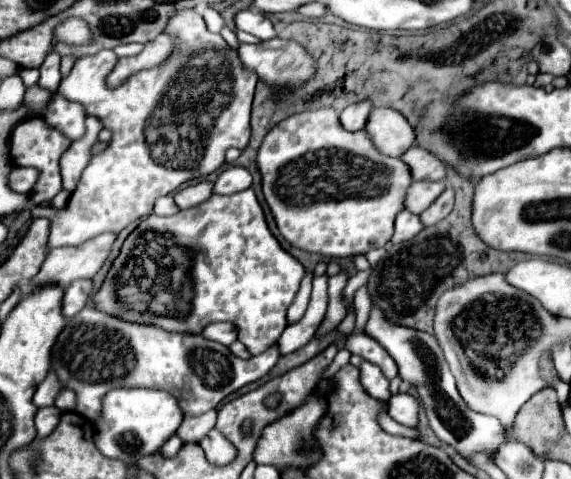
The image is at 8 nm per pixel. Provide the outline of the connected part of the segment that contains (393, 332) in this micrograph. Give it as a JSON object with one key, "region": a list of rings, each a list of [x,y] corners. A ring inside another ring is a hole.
{"region":[[[372,305],[370,309],[370,317],[368,317],[368,323],[364,325],[364,333],[374,337],[374,341],[378,341],[390,353],[390,357],[398,365],[400,379],[416,387],[418,399],[424,407],[428,423],[440,441],[452,445],[466,459],[478,451],[492,457],[496,447],[506,441],[502,431],[504,427],[496,417],[480,415],[466,407],[466,403],[462,401],[454,385],[454,377],[446,365],[442,347],[438,345],[434,335],[416,331],[410,327],[402,327],[402,325],[392,325],[392,321],[386,321],[386,317],[382,317],[382,311],[376,305]]]}

